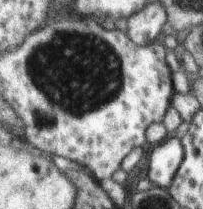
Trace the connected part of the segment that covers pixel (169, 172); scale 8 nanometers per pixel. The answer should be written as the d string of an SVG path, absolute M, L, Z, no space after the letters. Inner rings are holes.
M175 135L156 145L150 153L148 163L151 183L168 189L184 159L185 150L182 139L178 139Z

